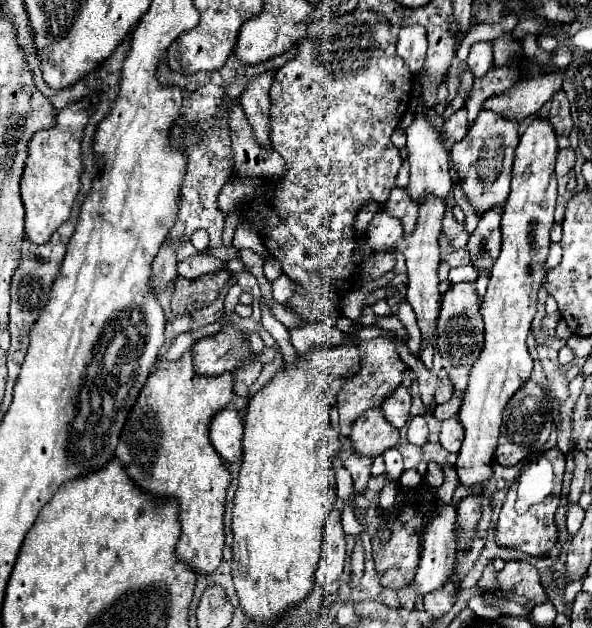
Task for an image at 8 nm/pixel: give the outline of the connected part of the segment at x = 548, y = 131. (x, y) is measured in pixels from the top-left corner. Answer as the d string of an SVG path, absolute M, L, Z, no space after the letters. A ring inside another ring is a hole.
M540 118L526 128L516 148L516 160L514 160L514 170L512 170L512 192L504 204L504 214L502 214L502 250L500 250L498 260L494 262L492 278L490 278L486 296L480 304L480 314L484 318L484 346L480 352L480 358L474 362L470 370L470 384L468 384L468 390L464 394L464 402L458 414L462 426L466 428L466 438L464 438L464 444L456 458L454 468L456 468L460 484L464 484L470 490L470 494L462 498L460 504L456 506L456 552L464 552L466 548L472 546L472 538L482 516L482 496L486 490L484 486L492 478L492 462L494 462L494 452L498 446L504 406L514 396L514 392L530 378L530 372L532 372L532 356L528 354L526 339L532 320L536 316L538 288L546 276L544 262L546 262L548 248L550 248L550 228L554 224L554 206L556 206L556 174L554 174L556 152L558 152L558 136L552 124ZM474 486L480 486L480 490L474 492Z

